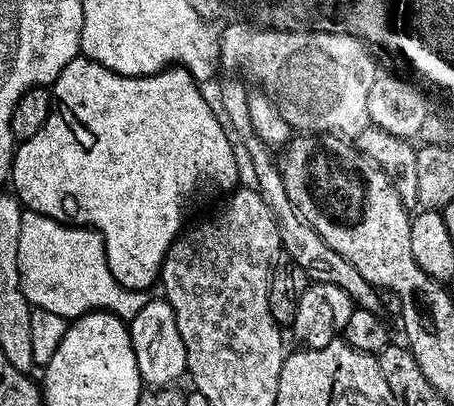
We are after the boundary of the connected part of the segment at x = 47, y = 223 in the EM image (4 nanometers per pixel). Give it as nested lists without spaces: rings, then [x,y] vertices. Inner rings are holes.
[[[35,211],[24,214],[17,245],[17,265],[19,287],[27,302],[35,308],[29,330],[36,365],[47,364],[53,353],[57,353],[57,345],[61,345],[67,332],[68,321],[91,311],[109,311],[124,321],[130,321],[148,301],[144,292],[130,291],[113,277],[107,255],[103,252],[103,238],[97,231],[64,225]],[[39,307],[43,311],[39,311]]]

